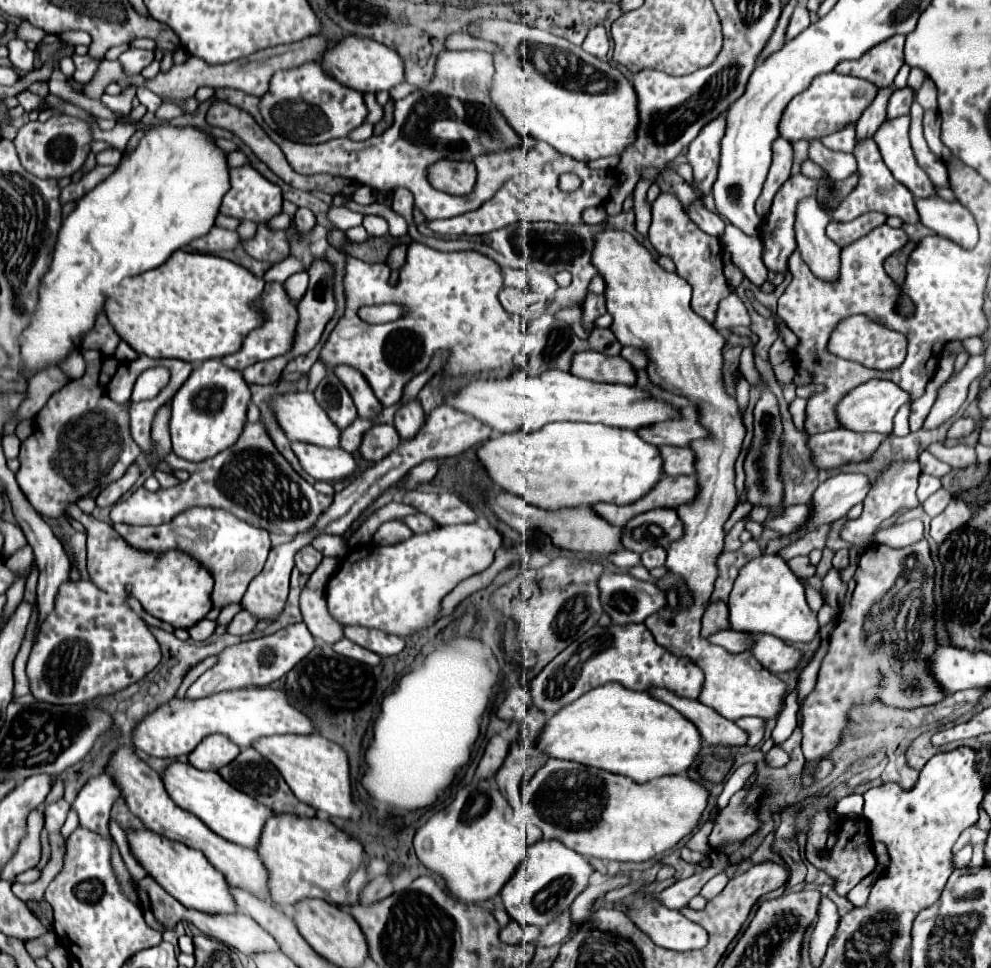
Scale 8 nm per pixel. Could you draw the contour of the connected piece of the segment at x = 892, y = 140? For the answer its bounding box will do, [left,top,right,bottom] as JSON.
[873,115,935,197]

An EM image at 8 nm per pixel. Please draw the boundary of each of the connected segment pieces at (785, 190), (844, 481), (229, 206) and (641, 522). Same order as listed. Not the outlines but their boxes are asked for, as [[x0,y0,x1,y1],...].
[[763,175,817,271],[763,473,871,555],[221,167,281,223],[621,509,683,553]]

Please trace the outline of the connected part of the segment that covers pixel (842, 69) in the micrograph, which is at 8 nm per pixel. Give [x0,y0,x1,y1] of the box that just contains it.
[835,35,905,85]

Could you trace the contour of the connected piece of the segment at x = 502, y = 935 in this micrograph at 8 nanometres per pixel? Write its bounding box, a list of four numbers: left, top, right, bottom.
[499,921,541,945]

